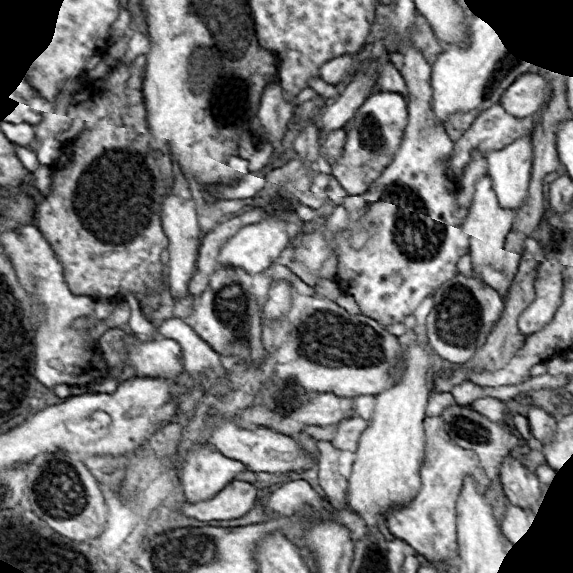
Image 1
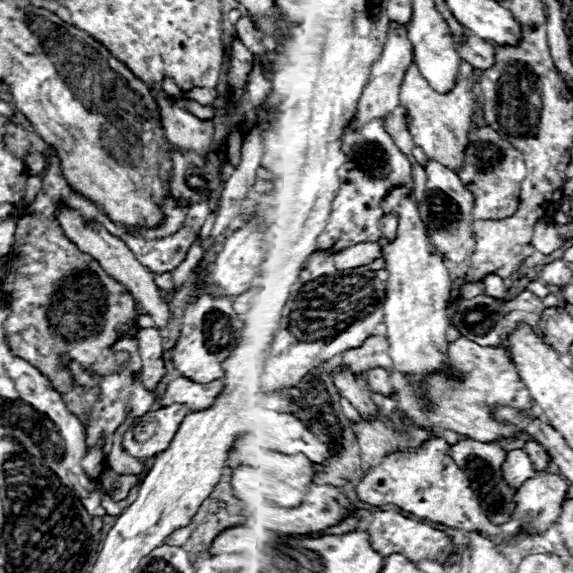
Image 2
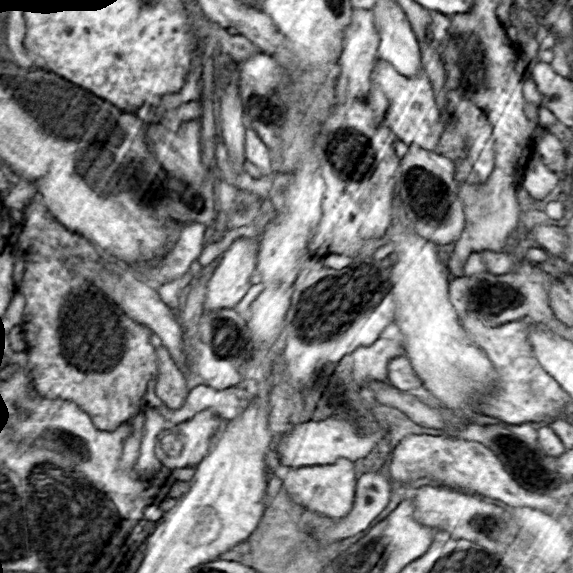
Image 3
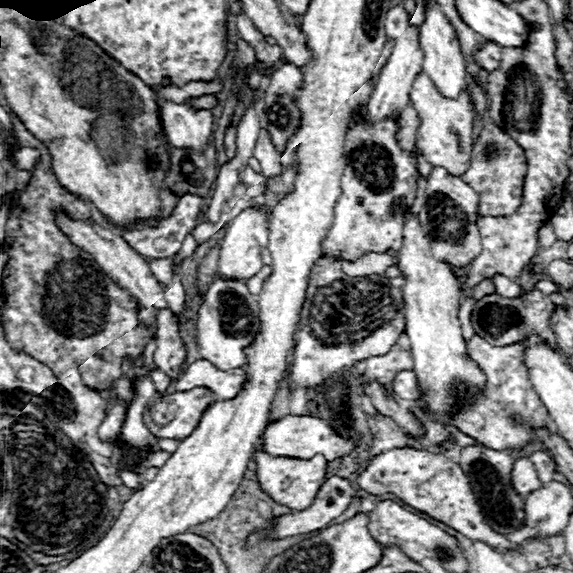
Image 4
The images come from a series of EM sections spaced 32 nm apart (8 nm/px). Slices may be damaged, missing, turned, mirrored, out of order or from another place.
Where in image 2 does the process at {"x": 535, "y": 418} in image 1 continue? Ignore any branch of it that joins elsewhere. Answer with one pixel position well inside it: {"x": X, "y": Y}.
{"x": 556, "y": 274}

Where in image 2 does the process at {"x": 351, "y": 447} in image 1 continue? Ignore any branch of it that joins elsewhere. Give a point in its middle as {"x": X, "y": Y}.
{"x": 381, "y": 381}

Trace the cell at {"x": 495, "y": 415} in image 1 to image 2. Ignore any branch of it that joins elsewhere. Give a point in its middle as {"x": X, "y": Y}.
{"x": 495, "y": 285}

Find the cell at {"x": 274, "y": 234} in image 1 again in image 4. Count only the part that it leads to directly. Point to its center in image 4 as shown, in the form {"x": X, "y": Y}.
{"x": 246, "y": 238}

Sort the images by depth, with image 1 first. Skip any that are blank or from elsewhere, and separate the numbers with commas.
1, 3, 4, 2

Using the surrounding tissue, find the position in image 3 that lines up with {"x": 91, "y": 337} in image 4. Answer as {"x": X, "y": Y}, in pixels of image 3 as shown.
{"x": 110, "y": 368}

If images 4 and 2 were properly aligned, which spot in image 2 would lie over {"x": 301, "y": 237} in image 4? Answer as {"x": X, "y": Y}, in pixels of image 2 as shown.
{"x": 291, "y": 235}

